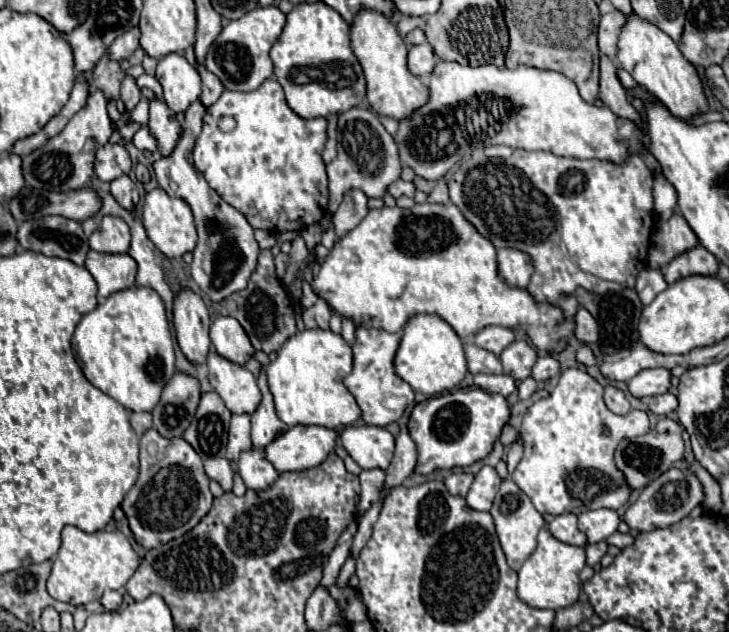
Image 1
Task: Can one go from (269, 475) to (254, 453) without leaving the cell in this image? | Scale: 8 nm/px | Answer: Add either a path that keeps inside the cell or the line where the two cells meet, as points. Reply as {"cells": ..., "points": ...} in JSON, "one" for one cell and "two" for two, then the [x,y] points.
{"cells":"one","points":[[268,468],[262,464]]}

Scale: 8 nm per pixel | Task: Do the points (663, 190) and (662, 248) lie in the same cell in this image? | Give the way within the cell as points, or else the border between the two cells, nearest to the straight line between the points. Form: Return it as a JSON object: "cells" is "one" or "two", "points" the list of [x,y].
{"cells":"two","points":[[657,220],[668,220],[669,218],[671,218],[671,216],[673,216],[673,214],[677,210]]}

